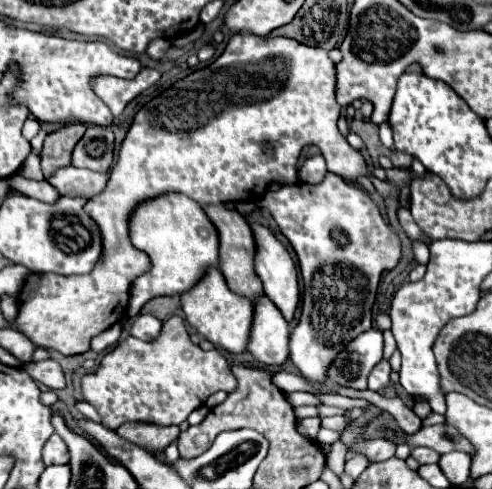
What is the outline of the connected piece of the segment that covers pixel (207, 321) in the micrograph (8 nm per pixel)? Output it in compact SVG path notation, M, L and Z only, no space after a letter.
M210 267L210 273L204 275L204 279L190 289L188 293L182 293L182 311L186 321L210 343L214 343L220 349L226 349L228 353L246 353L246 341L250 341L250 323L254 321L254 305L250 305L248 299L232 293L222 277L220 269Z

